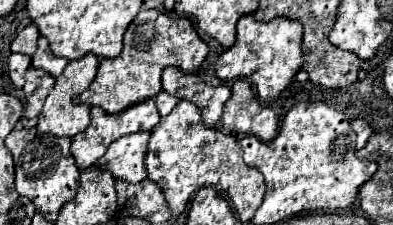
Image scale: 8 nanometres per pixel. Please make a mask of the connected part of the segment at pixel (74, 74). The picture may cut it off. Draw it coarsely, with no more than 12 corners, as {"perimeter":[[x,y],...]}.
{"perimeter":[[98,58],[72,60],[56,78],[36,130],[76,136],[90,106],[74,104],[96,76]]}

